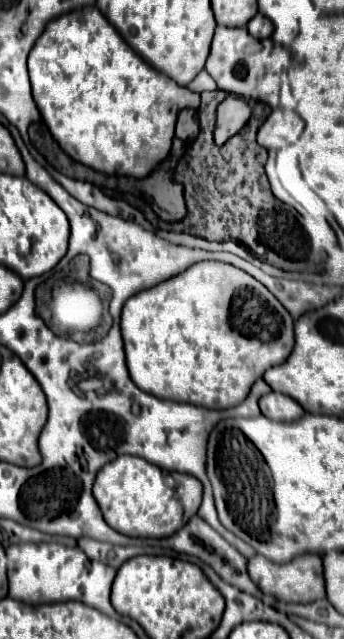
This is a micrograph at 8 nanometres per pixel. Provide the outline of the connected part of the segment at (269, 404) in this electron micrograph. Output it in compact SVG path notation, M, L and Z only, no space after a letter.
M269 392L261 396L259 408L263 416L269 416L271 420L285 420L285 422L297 420L305 414L305 410L293 398L279 392Z

